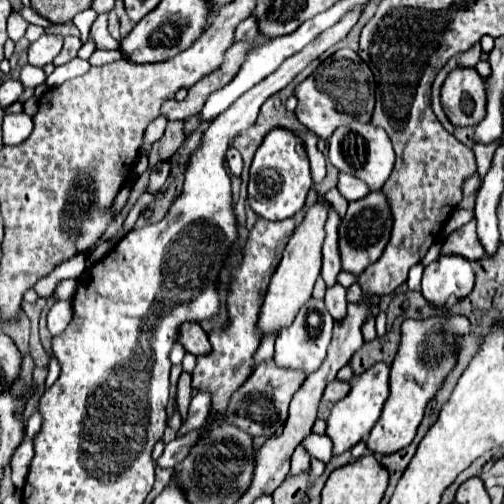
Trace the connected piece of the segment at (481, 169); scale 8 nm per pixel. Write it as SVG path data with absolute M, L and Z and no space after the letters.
M498 138L496 142L488 144L476 144L474 146L474 154L476 154L476 162L478 162L478 176L480 180L484 180L484 176L488 174L490 166L492 166L492 156L496 152L496 148L502 144L502 138Z

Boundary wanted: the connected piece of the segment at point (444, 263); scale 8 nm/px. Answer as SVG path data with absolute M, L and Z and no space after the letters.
M440 256L424 268L422 296L442 308L450 296L462 300L474 288L474 270L462 256Z

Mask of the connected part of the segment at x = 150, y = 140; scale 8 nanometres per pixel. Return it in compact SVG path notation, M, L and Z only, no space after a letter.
M164 116L154 119L146 128L140 155L144 155L146 149L157 142L164 134L168 120Z

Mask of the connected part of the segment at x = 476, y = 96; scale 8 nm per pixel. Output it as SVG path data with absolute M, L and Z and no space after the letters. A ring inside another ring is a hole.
M456 68L442 86L442 108L454 126L476 126L486 112L484 80L474 68Z

